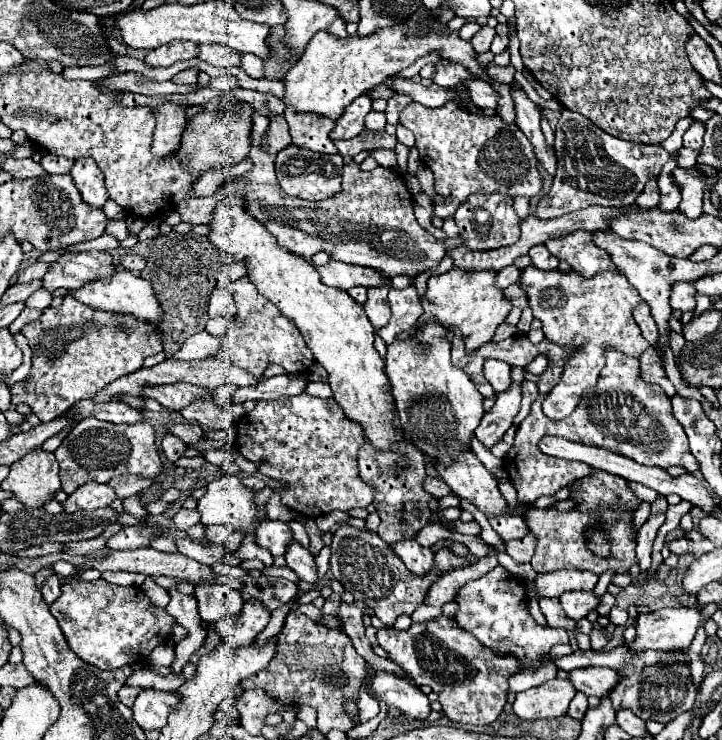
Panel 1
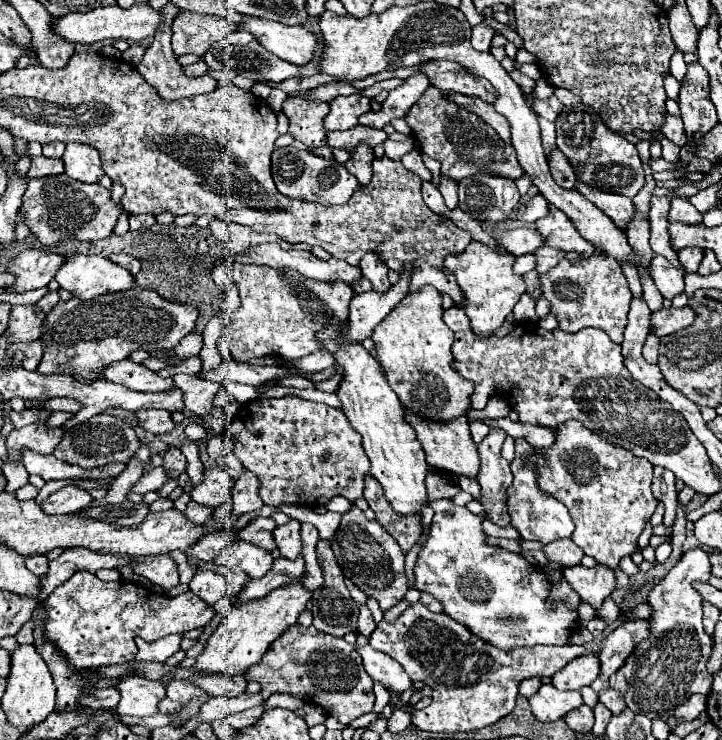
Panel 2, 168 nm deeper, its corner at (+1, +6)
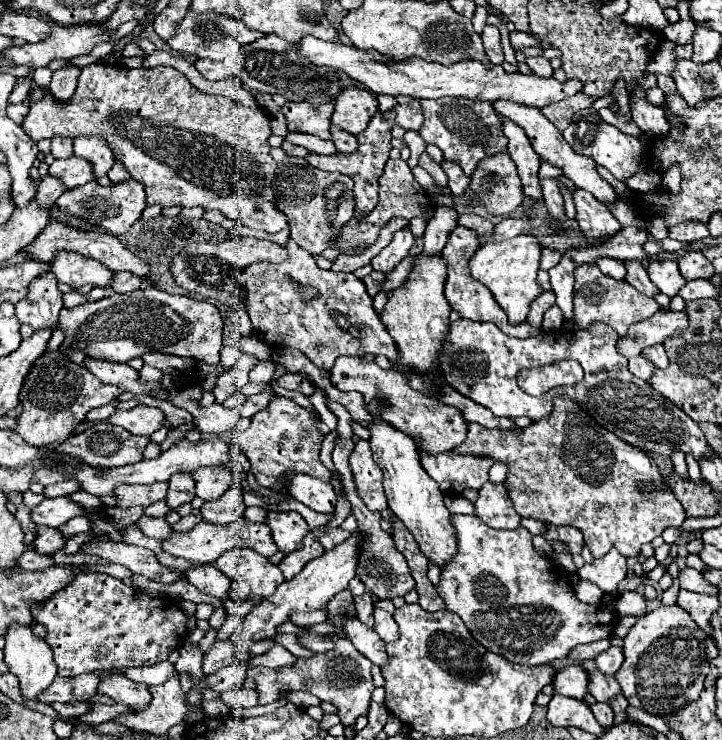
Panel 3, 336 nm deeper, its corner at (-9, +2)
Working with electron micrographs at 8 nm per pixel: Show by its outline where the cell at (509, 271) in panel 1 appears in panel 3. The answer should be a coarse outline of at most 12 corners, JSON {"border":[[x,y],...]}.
{"border":[[542,249],[540,269],[548,271],[558,263],[562,253]]}

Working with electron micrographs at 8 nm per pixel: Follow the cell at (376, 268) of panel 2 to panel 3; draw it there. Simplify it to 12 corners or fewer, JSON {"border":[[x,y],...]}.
{"border":[[408,229],[372,259],[374,271],[388,275],[408,255],[414,237]]}

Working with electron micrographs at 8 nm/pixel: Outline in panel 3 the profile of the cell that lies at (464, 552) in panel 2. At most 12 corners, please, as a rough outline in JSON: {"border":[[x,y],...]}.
{"border":[[452,515],[436,591],[520,665],[608,639],[646,599],[582,603],[532,533]]}

